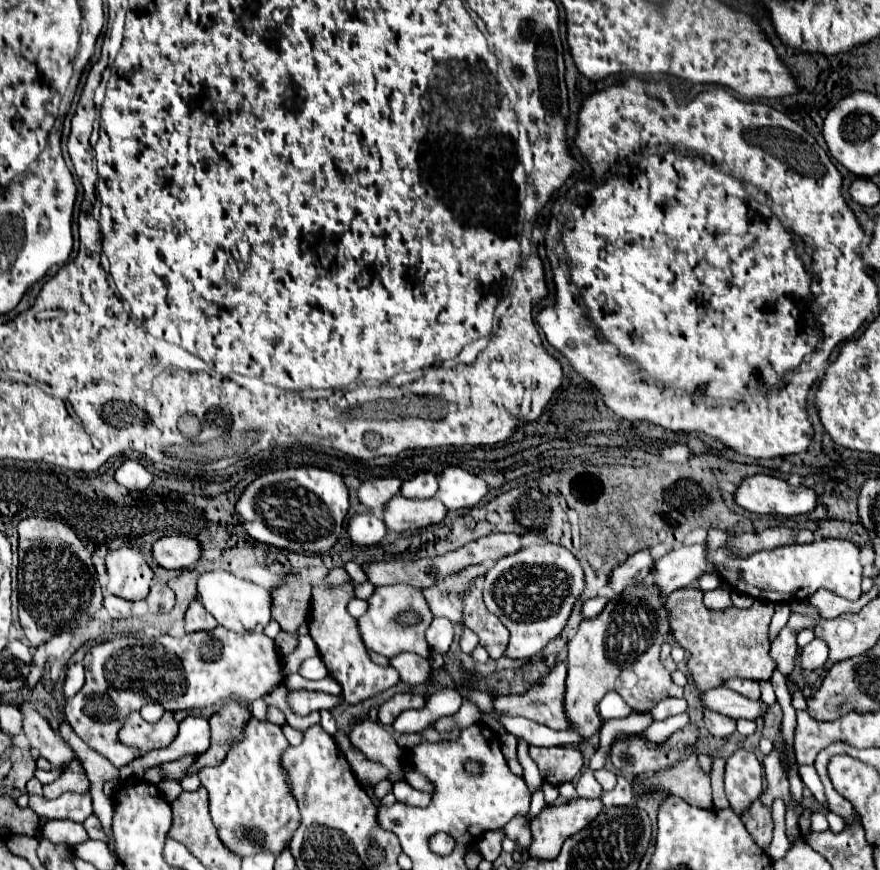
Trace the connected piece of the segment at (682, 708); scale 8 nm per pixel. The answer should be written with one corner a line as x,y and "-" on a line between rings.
683,697
681,699
663,699
661,703
657,703
657,707
651,709
651,717
653,717
653,721
665,721
665,719
685,713
685,711
687,711
687,701

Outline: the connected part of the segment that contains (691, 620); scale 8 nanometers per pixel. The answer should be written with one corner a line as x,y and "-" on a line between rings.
685,587
673,591
665,601
669,615
669,627
675,641
687,653
687,671
693,679
699,697
709,689
723,685
725,681
739,677
751,681
769,681
777,669
775,659
769,655
769,623
773,617
773,605
755,601
749,609
729,607
725,611
711,611
703,605
703,591

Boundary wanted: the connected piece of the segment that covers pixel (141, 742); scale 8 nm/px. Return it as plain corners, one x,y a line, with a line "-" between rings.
133,711
133,715
127,715
125,725
119,731
119,739
127,747
137,747
141,755
147,755
149,749
161,749
171,743
177,735
177,729
179,725
173,721
171,713
163,715
157,723
149,723
137,711

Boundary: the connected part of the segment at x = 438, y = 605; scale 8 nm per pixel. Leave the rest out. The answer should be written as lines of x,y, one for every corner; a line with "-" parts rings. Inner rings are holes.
429,587
429,589
421,589
421,593
425,595
425,601
429,603
429,609
435,617
447,617
453,623
461,623
463,625
463,617
457,609
457,605
449,599
449,595
445,595
439,587

